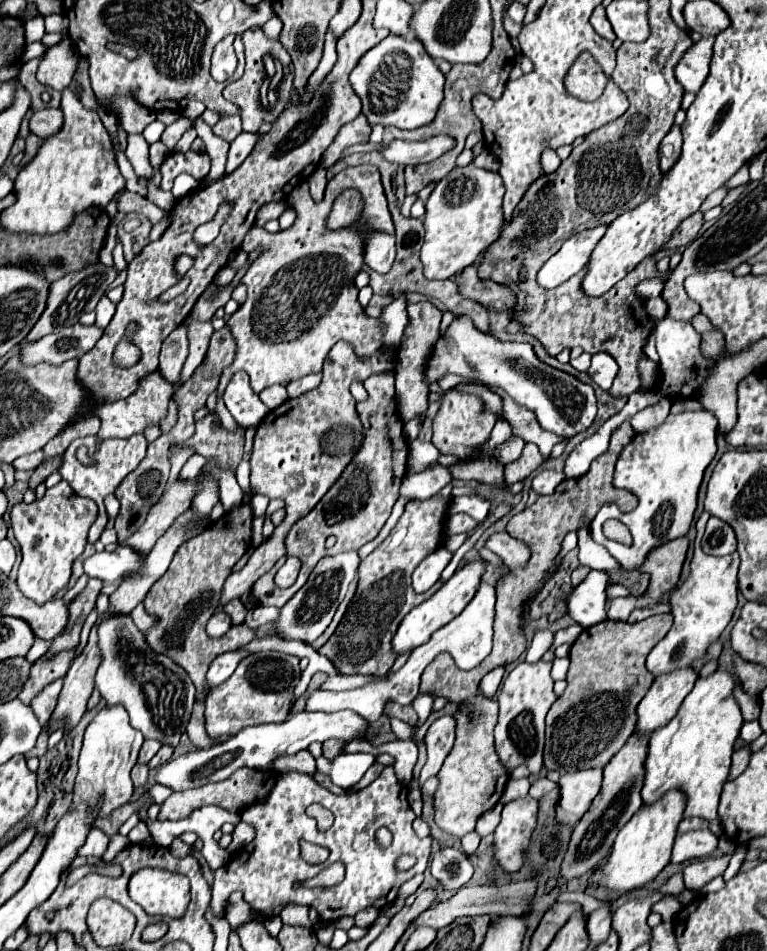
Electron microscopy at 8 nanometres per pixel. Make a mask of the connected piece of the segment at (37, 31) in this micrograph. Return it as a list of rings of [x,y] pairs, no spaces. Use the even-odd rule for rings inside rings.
[[[36,17],[32,21],[28,21],[24,25],[24,35],[26,35],[26,43],[34,43],[40,41],[44,37],[44,17]]]

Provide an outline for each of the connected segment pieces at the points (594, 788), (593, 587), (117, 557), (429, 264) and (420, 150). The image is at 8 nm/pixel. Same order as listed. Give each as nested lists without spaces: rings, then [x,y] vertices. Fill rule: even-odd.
[[[602,767],[568,773],[560,779],[560,803],[556,807],[562,823],[576,825],[600,791]]]
[[[590,571],[590,575],[572,591],[568,599],[568,611],[574,623],[588,629],[606,619],[606,581],[604,571]]]
[[[116,547],[116,551],[108,553],[94,553],[92,557],[84,559],[82,567],[88,577],[96,577],[100,581],[108,583],[120,583],[126,575],[132,575],[142,567],[144,559],[140,555],[134,555],[130,547]]]
[[[474,165],[454,167],[442,177],[426,201],[424,245],[420,259],[426,279],[452,279],[480,259],[480,253],[498,239],[502,219],[504,183],[498,173]]]
[[[436,135],[426,141],[390,141],[382,155],[394,163],[402,165],[416,165],[416,163],[430,163],[454,147],[454,137],[450,135]]]

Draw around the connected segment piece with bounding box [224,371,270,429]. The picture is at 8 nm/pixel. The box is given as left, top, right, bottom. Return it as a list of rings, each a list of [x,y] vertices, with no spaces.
[[[236,371],[224,391],[224,403],[240,427],[256,427],[268,415],[268,407],[250,391],[246,371]]]

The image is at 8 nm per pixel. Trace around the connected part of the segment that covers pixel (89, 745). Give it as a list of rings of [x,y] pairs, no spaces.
[[[106,705],[106,707],[102,707],[98,711],[98,715],[88,723],[86,733],[84,733],[84,745],[82,745],[80,759],[78,759],[80,771],[78,771],[76,785],[74,785],[74,803],[72,803],[72,807],[76,807],[78,803],[96,803],[104,795],[104,805],[102,805],[98,817],[106,817],[116,807],[128,803],[130,797],[132,797],[132,791],[134,791],[132,779],[130,779],[130,771],[136,765],[136,761],[138,761],[138,751],[140,751],[142,743],[144,743],[144,737],[140,735],[138,729],[134,729],[130,725],[128,713],[126,713],[126,709],[122,705]]]

